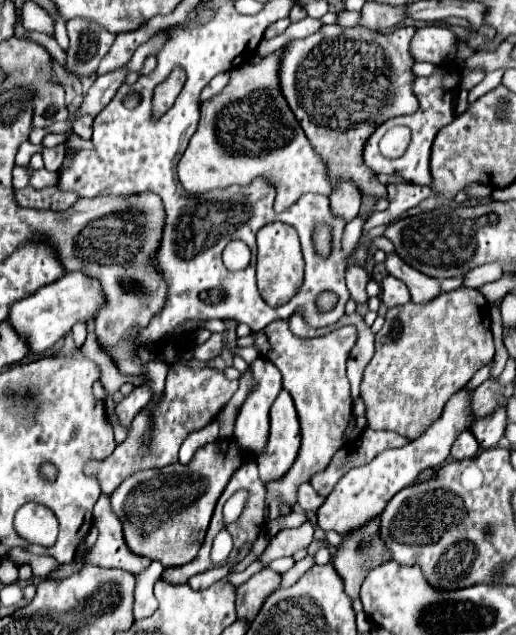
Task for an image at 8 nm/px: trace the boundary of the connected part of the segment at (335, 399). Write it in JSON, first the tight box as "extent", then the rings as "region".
{"extent":[252,320,358,520],"region":[[[274,320],[266,328],[252,332],[254,348],[260,356],[270,356],[270,362],[282,372],[284,388],[290,392],[298,420],[300,420],[300,450],[292,464],[292,468],[278,480],[270,482],[266,488],[266,502],[264,502],[264,518],[272,520],[282,514],[280,502],[284,506],[296,504],[298,486],[308,482],[312,474],[326,468],[330,458],[342,446],[342,434],[348,426],[352,414],[352,400],[350,400],[350,382],[346,376],[346,362],[350,350],[358,340],[358,332],[354,326],[342,326],[326,336],[318,338],[296,338],[288,330],[286,320]]]}

